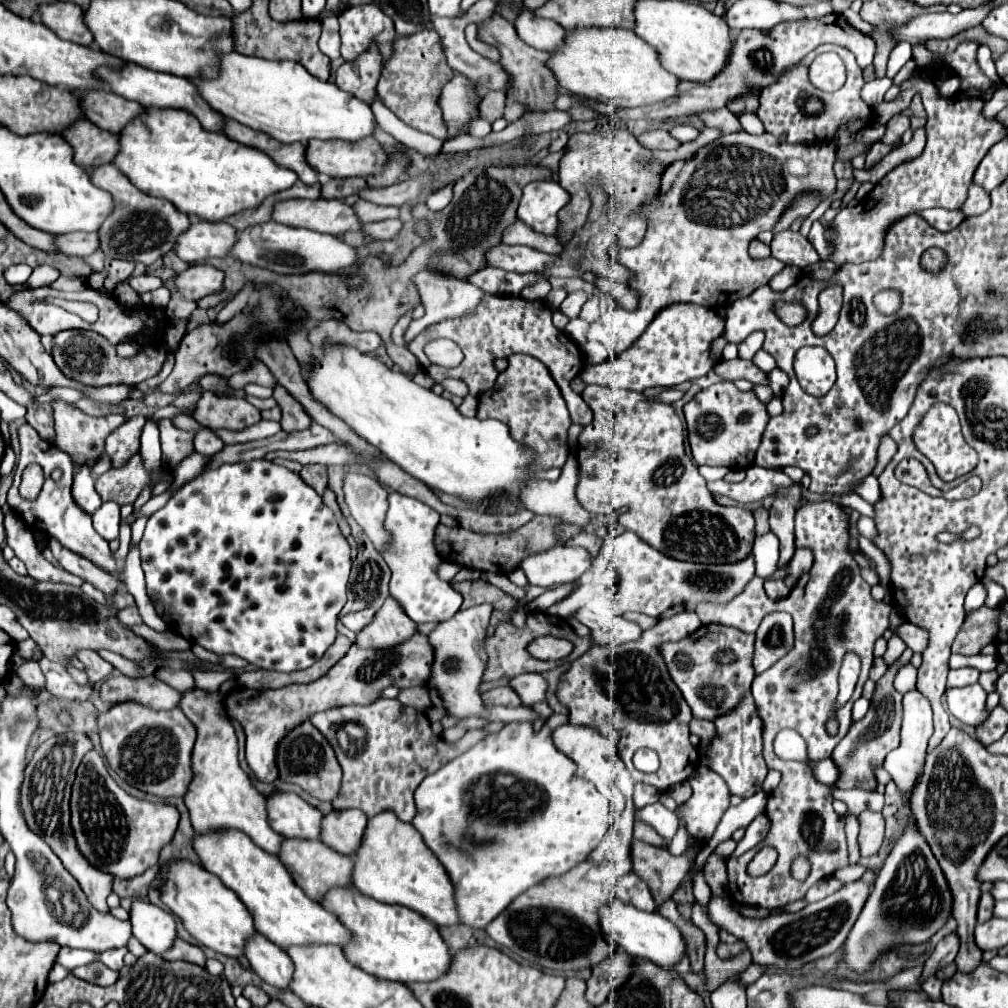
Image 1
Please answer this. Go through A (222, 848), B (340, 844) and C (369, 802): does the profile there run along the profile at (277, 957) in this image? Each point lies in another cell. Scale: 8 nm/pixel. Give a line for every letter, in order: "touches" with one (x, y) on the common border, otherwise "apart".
A: touches (271, 941)
B: apart
C: apart

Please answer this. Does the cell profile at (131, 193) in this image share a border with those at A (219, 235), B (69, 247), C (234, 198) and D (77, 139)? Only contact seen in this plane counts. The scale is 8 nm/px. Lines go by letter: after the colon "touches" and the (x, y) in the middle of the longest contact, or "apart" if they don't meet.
A: touches (180, 235)
B: touches (99, 240)
C: touches (147, 193)
D: touches (100, 167)

